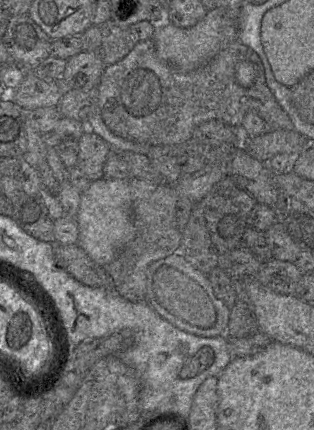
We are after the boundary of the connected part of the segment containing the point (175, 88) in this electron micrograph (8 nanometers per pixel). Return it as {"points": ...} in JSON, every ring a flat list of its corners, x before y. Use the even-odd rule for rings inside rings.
{"points":[[152,39,137,42,126,57,105,66,95,91,96,103,107,128,118,137,140,144,182,144,192,139,193,131,199,124,208,120,219,120,232,128,238,128,248,112,259,115,269,130,293,128,288,114,278,104,266,84,259,56,239,40,230,43,208,63,190,72,180,71,162,61,157,56]]}

